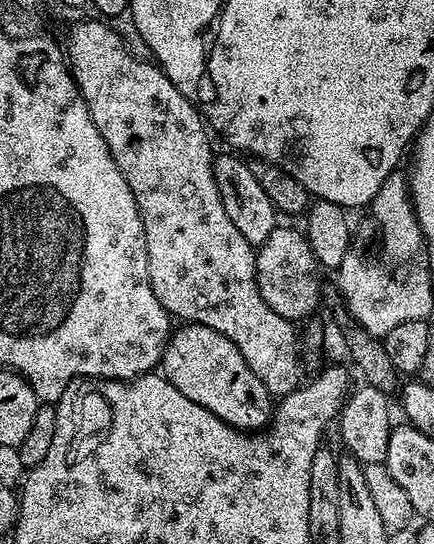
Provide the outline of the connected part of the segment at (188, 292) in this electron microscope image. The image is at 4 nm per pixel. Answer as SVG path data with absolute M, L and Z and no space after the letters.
M105 20L97 21L101 22L74 21L72 23L74 26L69 30L69 43L65 42L63 49L67 55L69 68L73 72L75 84L79 88L79 92L83 96L87 108L91 112L91 120L95 120L95 128L99 128L99 132L107 144L107 148L119 168L119 172L123 172L123 176L135 196L135 204L139 208L139 216L143 220L143 228L145 229L147 260L149 261L149 279L151 280L151 288L155 292L159 304L163 304L163 308L167 312L172 312L174 315L177 313L178 316L181 317L180 321L182 323L215 328L215 332L227 336L227 340L231 340L231 344L235 344L235 348L239 348L243 360L247 360L247 368L251 368L251 372L255 372L255 376L259 376L259 380L263 380L263 384L269 394L284 396L291 393L292 390L296 390L303 382L303 378L301 378L302 351L299 349L299 330L297 330L298 327L294 325L294 323L288 322L283 316L279 316L279 312L274 312L272 308L267 305L267 300L263 300L263 296L259 296L259 284L255 276L255 260L257 259L255 248L243 236L243 232L239 232L239 228L235 228L235 224L231 224L231 216L227 216L227 208L223 208L223 204L221 203L219 188L215 184L215 176L213 175L215 150L209 147L210 131L207 129L205 119L201 117L201 114L196 106L193 105L193 102L187 100L187 96L183 96L183 92L179 92L179 88L175 88L175 84L171 84L171 80L161 71L160 66L154 64L152 61L146 60L146 62L144 62L143 59L136 58L133 54L128 54L128 52L121 47L120 36L109 27L112 25Z

